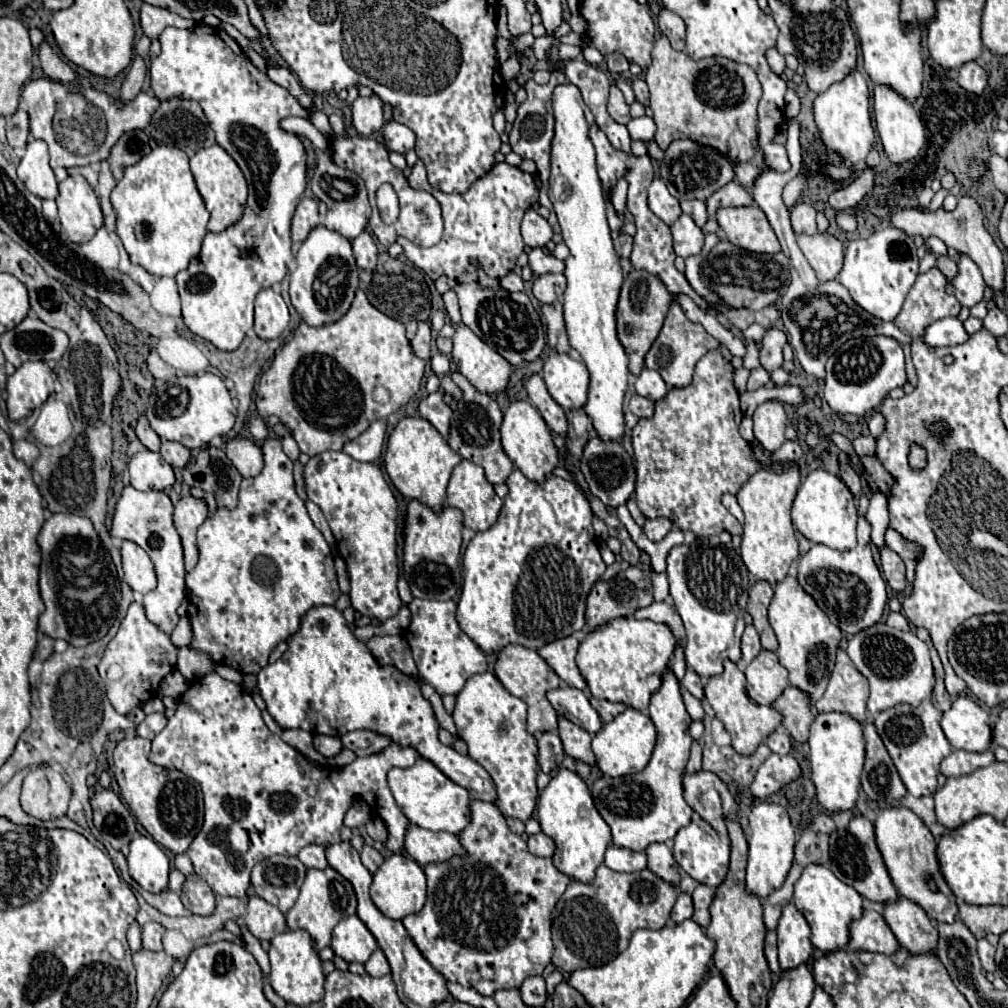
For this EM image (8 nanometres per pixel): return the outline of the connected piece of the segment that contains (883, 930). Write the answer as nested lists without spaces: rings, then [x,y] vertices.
[[[865,909],[863,917],[853,921],[849,931],[851,931],[849,941],[851,951],[875,951],[883,955],[893,955],[899,951],[897,937],[893,935],[893,931],[889,929],[879,911]]]

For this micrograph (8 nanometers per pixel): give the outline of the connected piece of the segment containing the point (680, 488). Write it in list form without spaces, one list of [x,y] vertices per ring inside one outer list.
[[[719,349],[709,351],[703,355],[695,367],[693,383],[687,387],[673,387],[669,389],[663,401],[657,401],[655,415],[651,419],[639,419],[639,423],[631,431],[631,445],[637,463],[637,503],[647,519],[665,517],[673,521],[675,529],[691,531],[697,537],[711,537],[729,531],[731,535],[741,535],[741,523],[721,505],[721,495],[725,491],[737,493],[741,485],[759,469],[775,469],[787,471],[793,461],[771,461],[761,463],[753,457],[751,443],[747,443],[741,433],[739,425],[743,419],[743,411],[739,407],[739,393],[733,385],[733,365],[721,355]]]

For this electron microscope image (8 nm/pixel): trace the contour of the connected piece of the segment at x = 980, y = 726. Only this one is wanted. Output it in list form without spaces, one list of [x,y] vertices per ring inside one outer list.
[[[959,695],[953,699],[951,709],[943,713],[941,727],[953,749],[983,753],[991,747],[989,713],[969,697]]]

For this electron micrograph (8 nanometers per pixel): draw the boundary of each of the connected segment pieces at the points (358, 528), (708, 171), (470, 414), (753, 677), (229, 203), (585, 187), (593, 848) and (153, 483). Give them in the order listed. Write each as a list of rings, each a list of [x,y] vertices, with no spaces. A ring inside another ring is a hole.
[[[325,451],[305,465],[305,485],[309,499],[321,507],[331,533],[337,539],[351,579],[351,605],[367,617],[385,621],[401,609],[397,593],[397,515],[399,507],[383,471],[375,463],[361,463],[343,451]]]
[[[677,139],[669,145],[669,149],[665,151],[665,159],[661,163],[659,177],[665,181],[669,193],[679,201],[683,199],[705,201],[723,185],[735,179],[733,167],[723,155],[717,155],[717,151],[709,151],[709,147],[697,147],[697,143],[693,143],[691,139]]]
[[[453,371],[451,377],[463,389],[463,399],[457,403],[457,409],[451,417],[451,429],[449,429],[449,437],[447,437],[449,447],[455,453],[459,453],[461,459],[467,459],[467,461],[483,467],[485,477],[491,485],[505,483],[513,471],[513,463],[509,461],[509,457],[505,455],[505,451],[501,447],[499,427],[503,421],[503,413],[501,413],[497,401],[489,395],[479,393],[459,371]]]
[[[761,651],[747,667],[747,693],[759,705],[771,705],[789,685],[787,669],[779,663],[773,651]]]
[[[219,145],[207,147],[197,151],[191,157],[191,173],[195,177],[197,189],[207,205],[207,211],[211,213],[211,219],[207,223],[207,229],[211,233],[223,233],[227,227],[235,225],[245,211],[245,203],[247,203],[247,181],[239,169],[239,165],[229,157],[229,153],[225,149],[221,149]]]
[[[559,85],[553,91],[553,109],[555,109],[555,137],[551,143],[551,185],[549,185],[549,199],[553,203],[553,209],[557,213],[561,235],[565,239],[565,245],[571,249],[571,255],[565,259],[565,277],[567,277],[567,289],[563,295],[563,315],[567,325],[567,335],[571,341],[571,347],[581,353],[589,373],[589,397],[585,405],[585,413],[591,417],[595,431],[605,441],[621,441],[625,433],[625,421],[623,421],[623,395],[627,389],[627,355],[617,339],[615,333],[615,309],[619,299],[619,289],[623,281],[623,271],[619,265],[619,255],[613,249],[611,231],[605,217],[605,199],[601,181],[597,177],[595,169],[595,149],[589,141],[589,127],[593,125],[593,113],[581,99],[581,93],[575,85]]]
[[[559,769],[539,797],[537,817],[541,823],[541,831],[549,835],[557,845],[553,855],[555,867],[561,873],[569,875],[573,881],[591,885],[595,879],[595,869],[603,863],[607,845],[611,845],[609,843],[611,831],[607,823],[601,819],[601,815],[597,813],[585,781],[573,771]]]
[[[147,449],[131,457],[129,473],[131,473],[131,485],[139,491],[149,489],[163,491],[167,487],[173,487],[175,483],[173,467],[169,467],[169,463],[165,463],[159,453]]]

